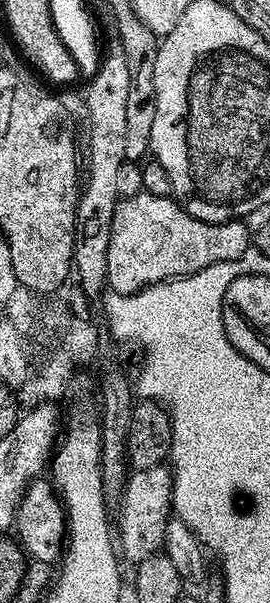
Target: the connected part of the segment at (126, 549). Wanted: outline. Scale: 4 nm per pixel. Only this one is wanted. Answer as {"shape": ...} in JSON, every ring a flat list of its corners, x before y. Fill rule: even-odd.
{"shape":[[164,464,146,468,145,471,132,470,120,496,118,550,125,559,128,557,132,564,137,564,163,547,167,520,173,513,172,470]]}

